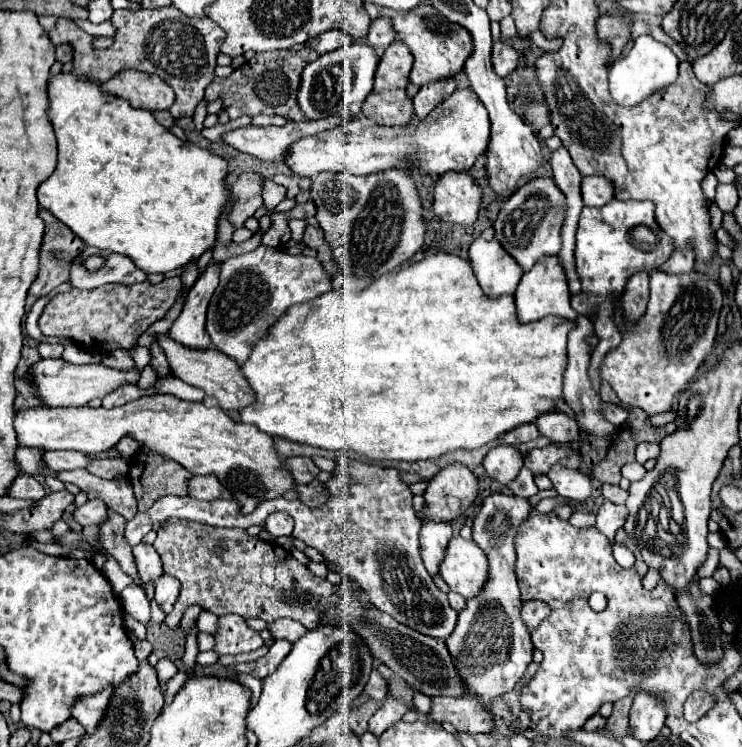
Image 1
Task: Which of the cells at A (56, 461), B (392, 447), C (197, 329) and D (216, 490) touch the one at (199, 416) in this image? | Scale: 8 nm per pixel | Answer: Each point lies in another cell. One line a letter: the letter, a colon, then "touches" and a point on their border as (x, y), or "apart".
A: touches (67, 449)
B: touches (252, 423)
C: apart
D: touches (217, 479)

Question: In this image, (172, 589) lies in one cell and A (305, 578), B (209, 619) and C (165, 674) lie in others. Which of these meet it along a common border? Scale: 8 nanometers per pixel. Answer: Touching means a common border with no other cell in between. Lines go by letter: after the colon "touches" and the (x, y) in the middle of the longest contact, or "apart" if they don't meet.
A: touches (179, 590)
B: apart
C: apart

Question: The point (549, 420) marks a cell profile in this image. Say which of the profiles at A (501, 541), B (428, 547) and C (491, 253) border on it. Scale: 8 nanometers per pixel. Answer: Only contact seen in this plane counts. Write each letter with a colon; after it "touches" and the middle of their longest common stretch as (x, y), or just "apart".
A: apart
B: apart
C: apart

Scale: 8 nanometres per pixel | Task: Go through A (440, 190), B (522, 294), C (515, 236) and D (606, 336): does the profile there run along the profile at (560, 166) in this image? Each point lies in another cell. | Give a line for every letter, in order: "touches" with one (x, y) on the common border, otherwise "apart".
A: apart
B: touches (564, 275)
C: touches (562, 215)
D: touches (574, 254)

